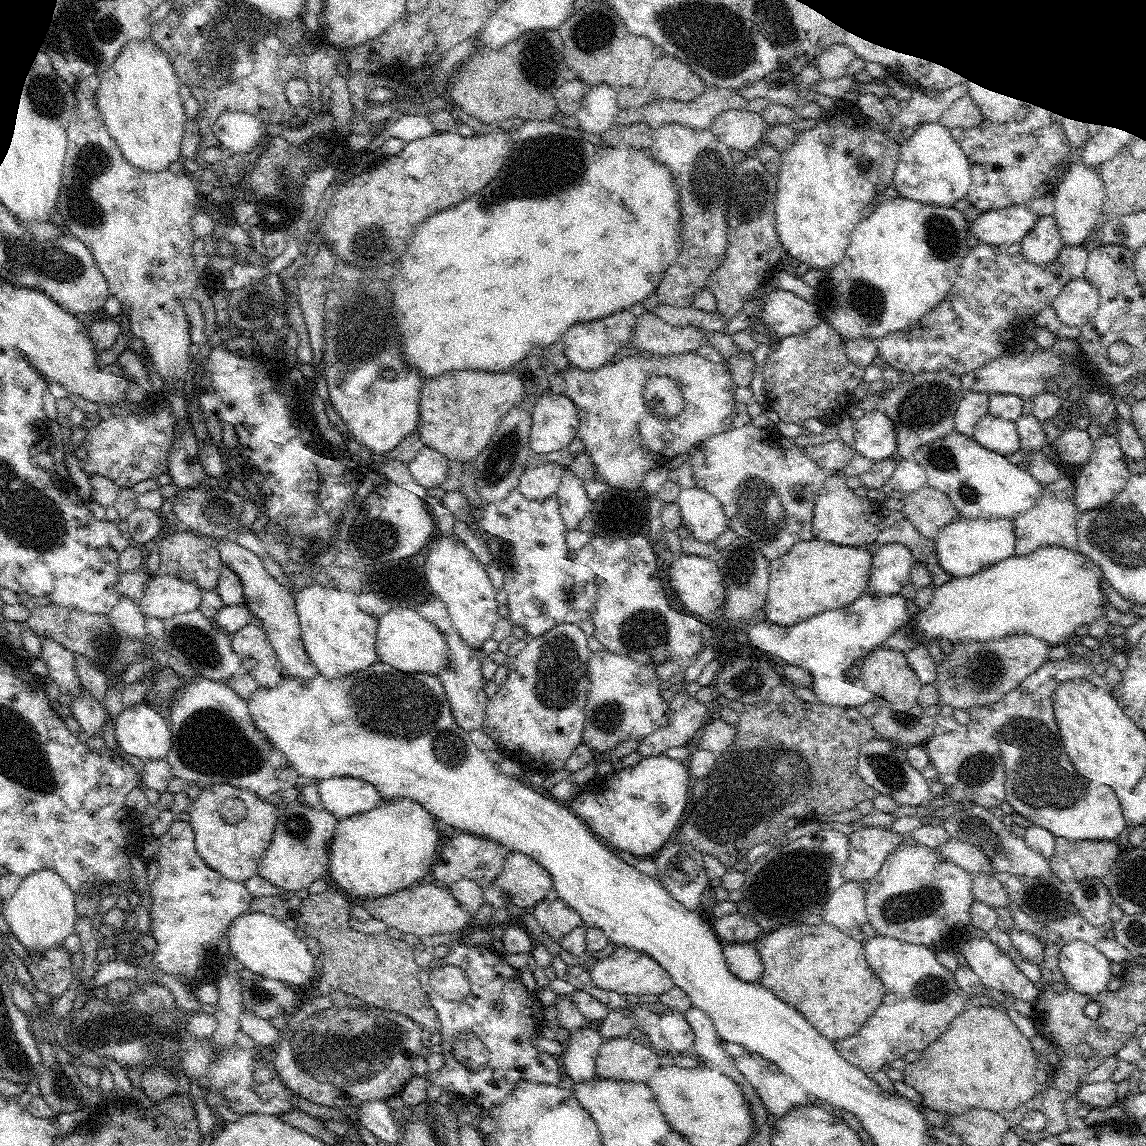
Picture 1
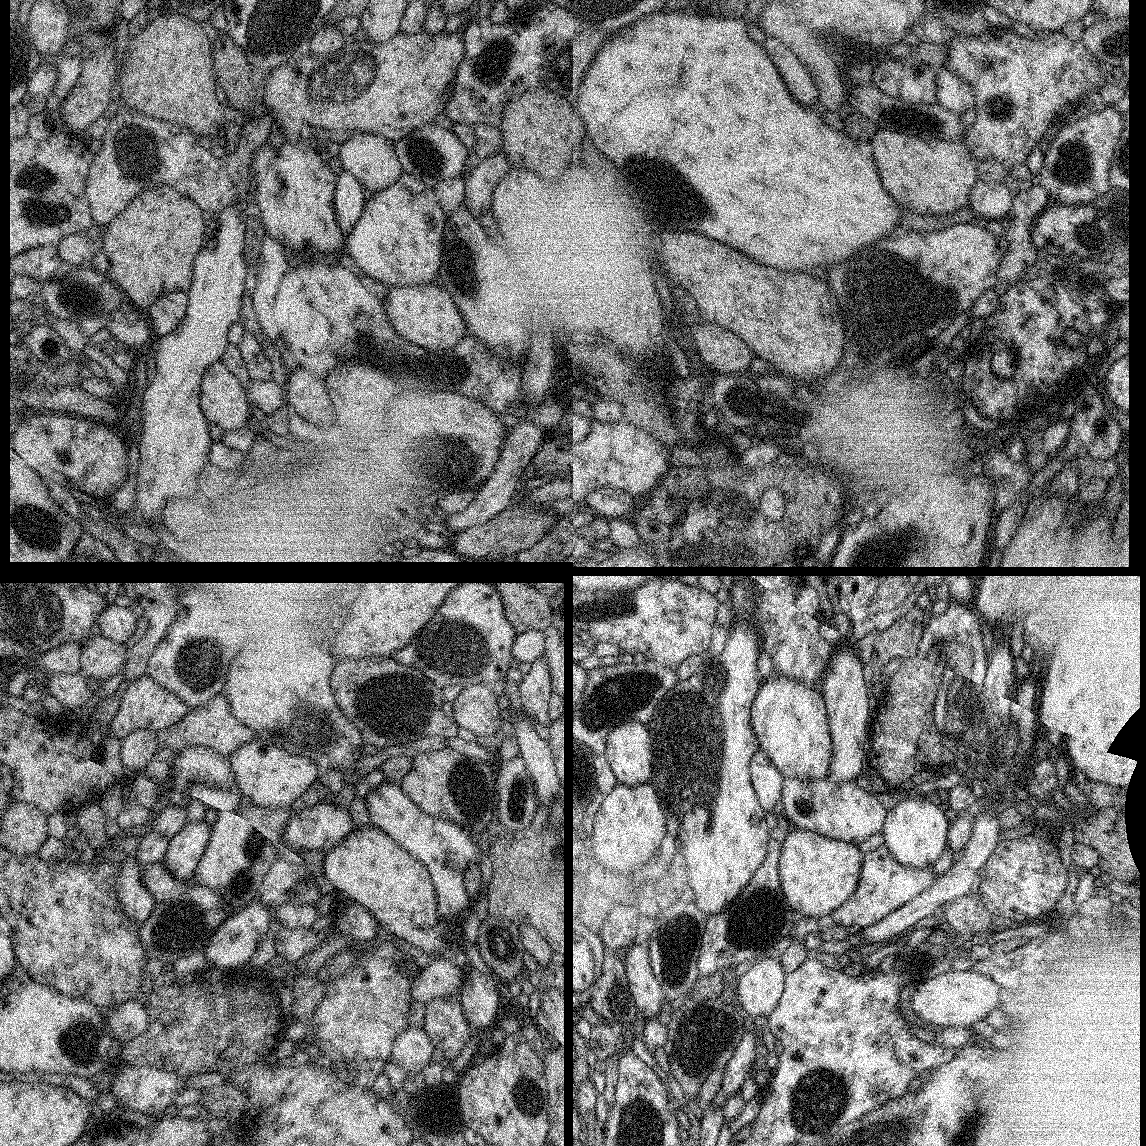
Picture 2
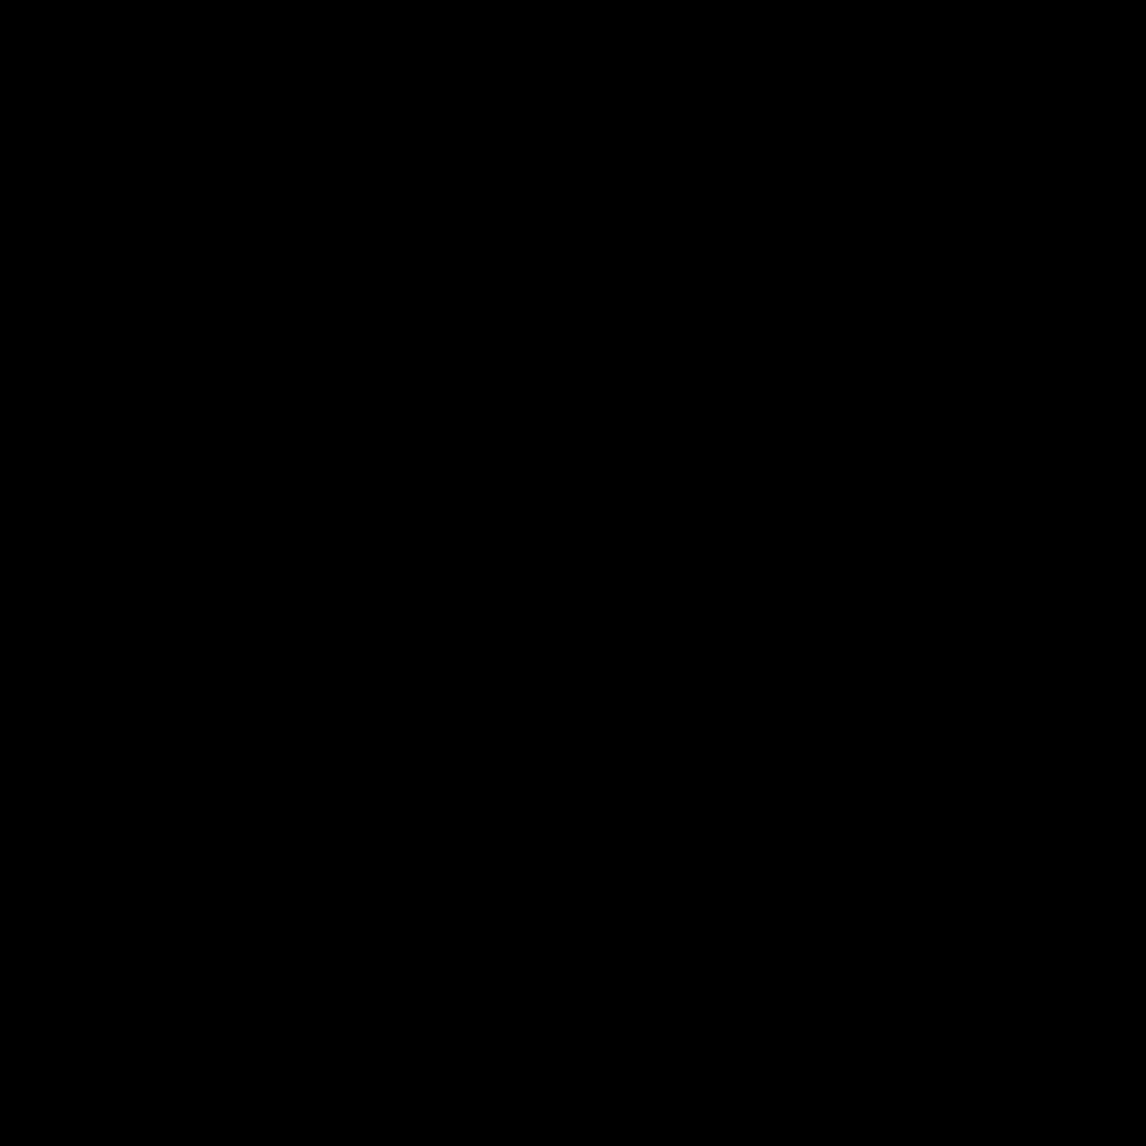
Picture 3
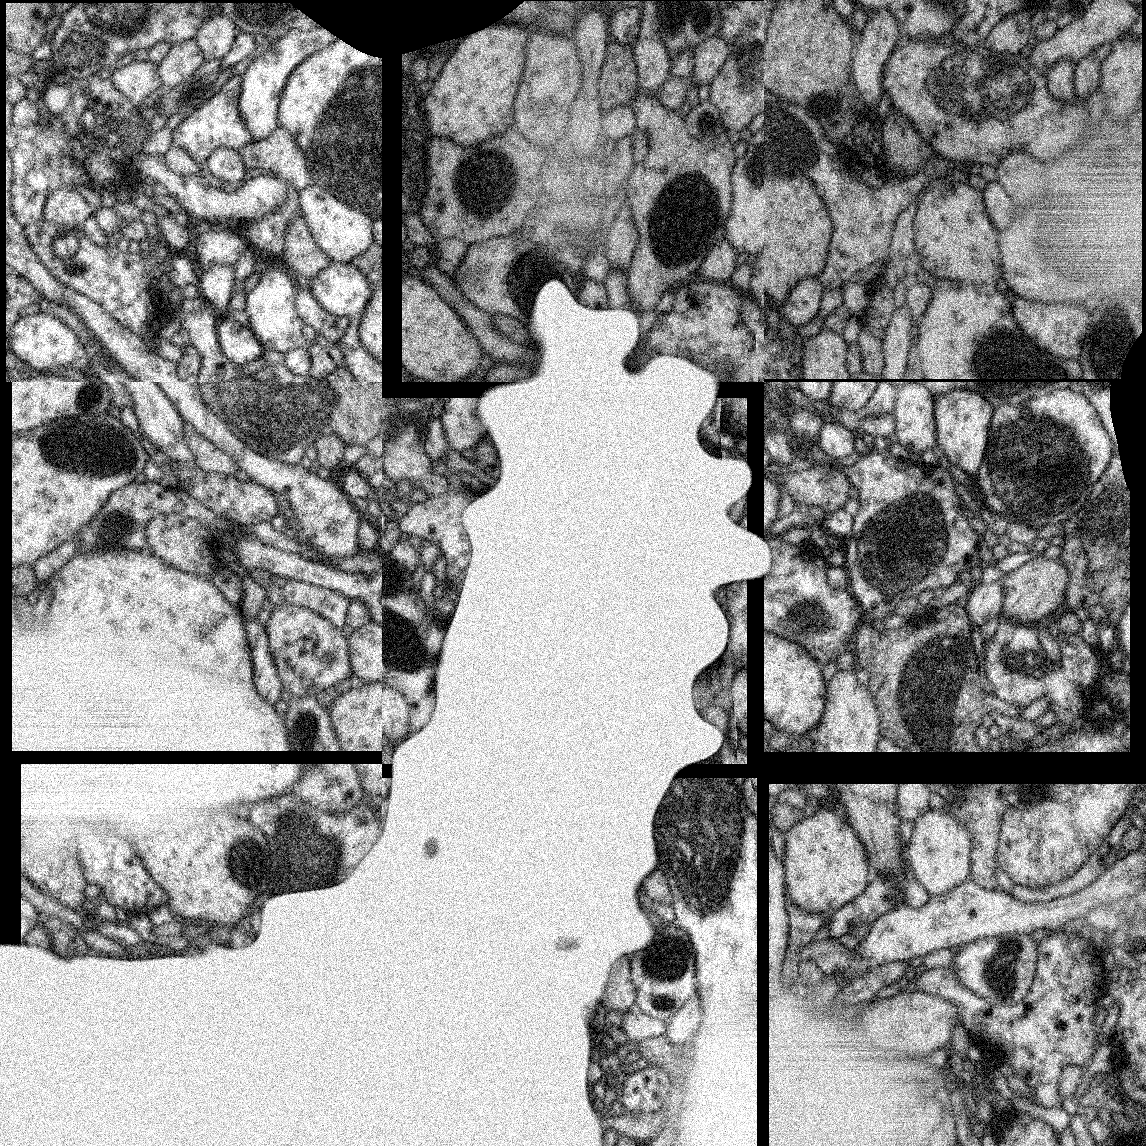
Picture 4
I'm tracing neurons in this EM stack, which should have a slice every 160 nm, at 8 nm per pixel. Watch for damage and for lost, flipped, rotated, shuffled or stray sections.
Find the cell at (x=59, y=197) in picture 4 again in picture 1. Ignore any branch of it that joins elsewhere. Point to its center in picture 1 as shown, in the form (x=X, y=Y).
(x=1077, y=303)

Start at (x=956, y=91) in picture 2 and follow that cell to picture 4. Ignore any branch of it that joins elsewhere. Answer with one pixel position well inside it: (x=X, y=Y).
(x=391, y=712)

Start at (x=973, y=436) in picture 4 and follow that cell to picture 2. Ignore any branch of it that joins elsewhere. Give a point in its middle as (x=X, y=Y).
(x=358, y=389)

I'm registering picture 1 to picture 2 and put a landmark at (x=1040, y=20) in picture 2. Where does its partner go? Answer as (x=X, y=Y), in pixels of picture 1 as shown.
(x=603, y=589)

